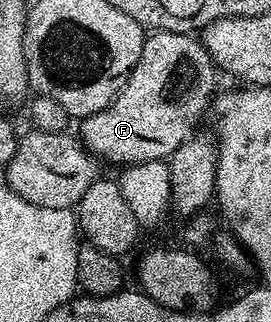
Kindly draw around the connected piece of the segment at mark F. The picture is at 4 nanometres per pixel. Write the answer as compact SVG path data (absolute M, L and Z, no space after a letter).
M158 30L149 33L144 39L142 56L130 72L128 82L116 93L116 99L102 112L91 114L79 123L78 137L89 154L108 162L131 164L150 160L167 160L190 137L200 122L204 110L209 109L217 93L216 74L218 67L213 62L203 41L192 34L175 34Z

